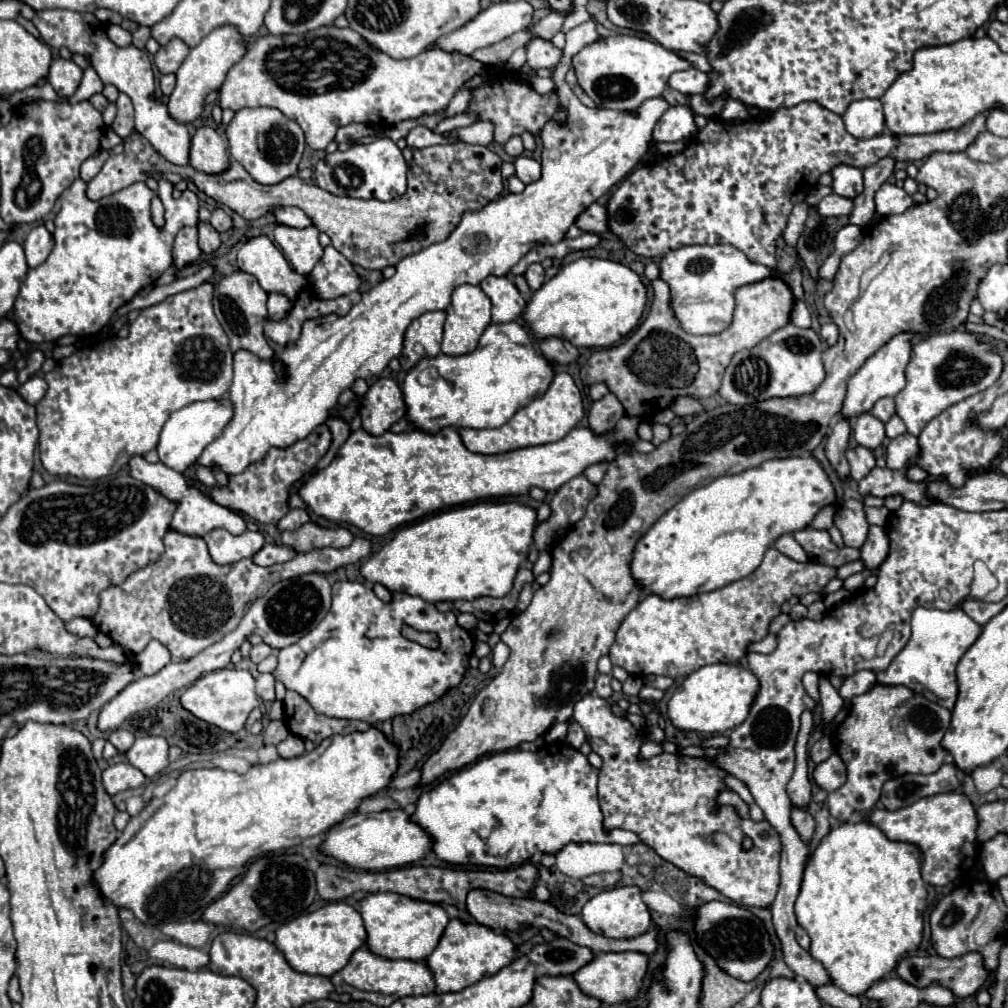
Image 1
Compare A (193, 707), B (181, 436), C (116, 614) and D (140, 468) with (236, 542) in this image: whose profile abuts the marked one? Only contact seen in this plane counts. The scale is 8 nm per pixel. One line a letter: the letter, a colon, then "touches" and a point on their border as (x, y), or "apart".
A: apart
B: apart
C: touches (218, 563)
D: touches (227, 531)

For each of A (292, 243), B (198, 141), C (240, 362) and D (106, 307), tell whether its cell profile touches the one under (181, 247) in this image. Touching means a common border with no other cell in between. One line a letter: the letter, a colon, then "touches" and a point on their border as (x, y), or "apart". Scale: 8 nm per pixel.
A: apart
B: apart
C: apart
D: touches (175, 238)

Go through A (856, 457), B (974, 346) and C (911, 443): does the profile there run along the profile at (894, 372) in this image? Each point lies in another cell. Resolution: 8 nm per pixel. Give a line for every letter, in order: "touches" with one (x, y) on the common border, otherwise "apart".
A: apart
B: touches (906, 367)
C: apart

